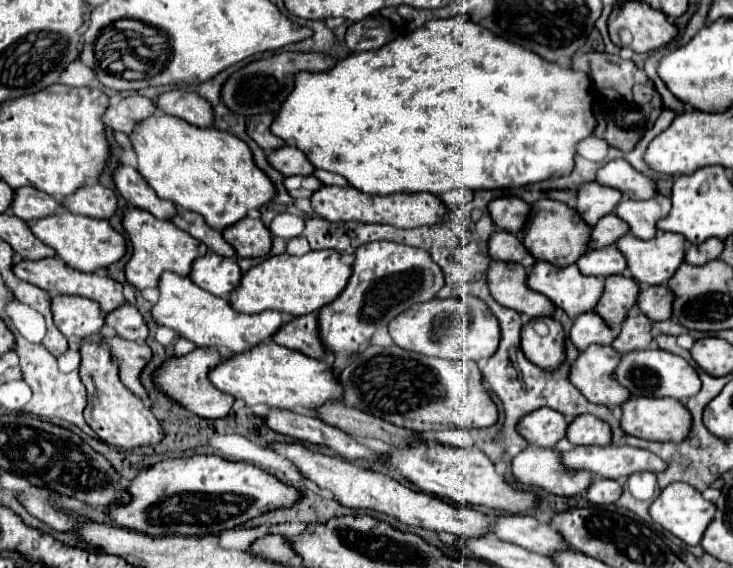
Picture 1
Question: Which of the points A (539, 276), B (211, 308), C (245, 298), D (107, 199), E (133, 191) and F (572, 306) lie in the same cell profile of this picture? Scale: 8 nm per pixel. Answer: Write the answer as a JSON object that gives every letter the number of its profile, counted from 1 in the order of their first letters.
{"A":1,"B":2,"C":3,"D":4,"E":5,"F":1}

